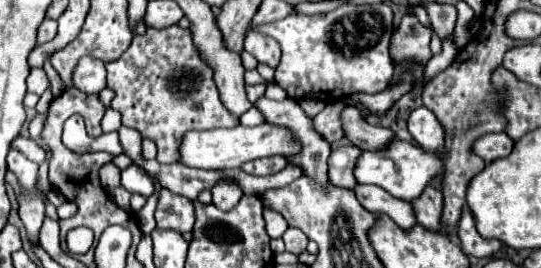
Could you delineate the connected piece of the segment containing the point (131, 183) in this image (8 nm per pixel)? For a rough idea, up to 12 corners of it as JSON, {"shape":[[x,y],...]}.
{"shape":[[129,165],[121,171],[121,185],[143,197],[153,193],[147,173]]}

